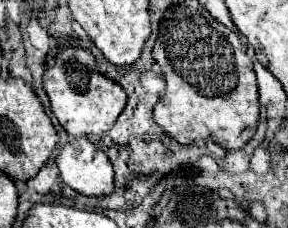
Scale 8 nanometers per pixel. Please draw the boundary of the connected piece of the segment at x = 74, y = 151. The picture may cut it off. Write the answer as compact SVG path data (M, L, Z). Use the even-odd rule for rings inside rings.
M78 137L62 145L56 165L60 179L78 193L96 197L108 195L114 189L112 163L90 137Z

